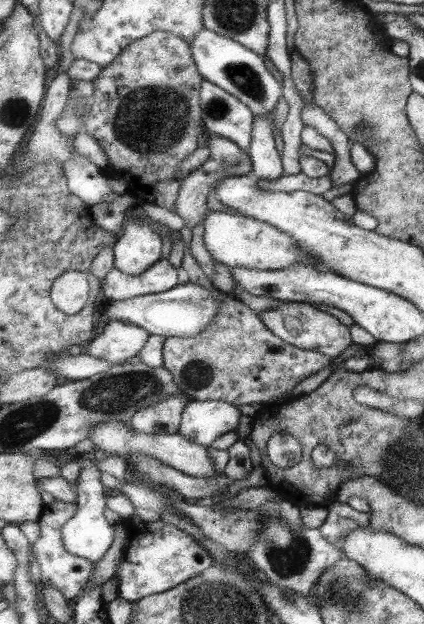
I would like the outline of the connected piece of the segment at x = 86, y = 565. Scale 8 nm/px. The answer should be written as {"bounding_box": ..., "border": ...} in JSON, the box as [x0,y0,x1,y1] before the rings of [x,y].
{"bounding_box":[32,501,95,600],"border":[[[53,501],[46,505],[38,522],[42,532],[41,538],[32,545],[33,557],[40,568],[42,584],[60,590],[69,600],[77,598],[82,593],[95,568],[91,561],[67,551],[64,544],[64,526],[75,516],[77,509],[78,506],[74,502]]]}

